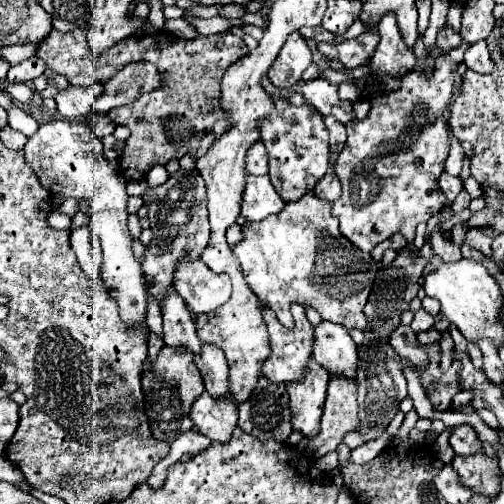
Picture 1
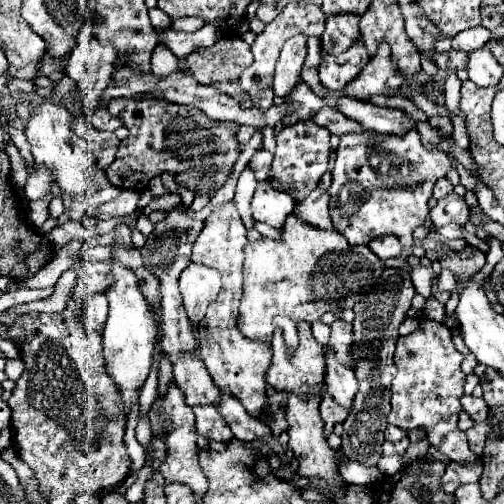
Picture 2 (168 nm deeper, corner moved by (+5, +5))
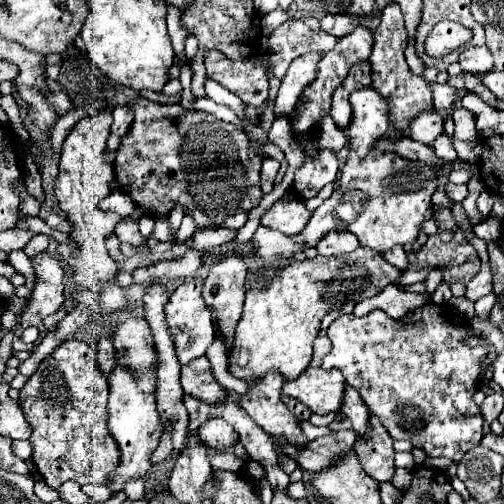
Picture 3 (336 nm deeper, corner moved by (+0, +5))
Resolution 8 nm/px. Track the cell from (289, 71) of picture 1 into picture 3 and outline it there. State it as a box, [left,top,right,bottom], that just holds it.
[275,52,321,116]

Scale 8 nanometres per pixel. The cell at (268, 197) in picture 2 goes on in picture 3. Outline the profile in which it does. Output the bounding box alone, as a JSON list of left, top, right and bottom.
[261,198,311,236]

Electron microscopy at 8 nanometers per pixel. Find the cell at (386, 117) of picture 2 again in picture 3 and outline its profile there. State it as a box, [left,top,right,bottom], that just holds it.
[411,112,443,144]

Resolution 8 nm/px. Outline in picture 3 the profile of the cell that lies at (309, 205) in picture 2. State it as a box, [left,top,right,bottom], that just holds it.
[315,230,359,256]

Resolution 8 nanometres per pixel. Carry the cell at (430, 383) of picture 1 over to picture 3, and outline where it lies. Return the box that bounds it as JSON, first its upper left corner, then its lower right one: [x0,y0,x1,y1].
[323,302,487,462]

